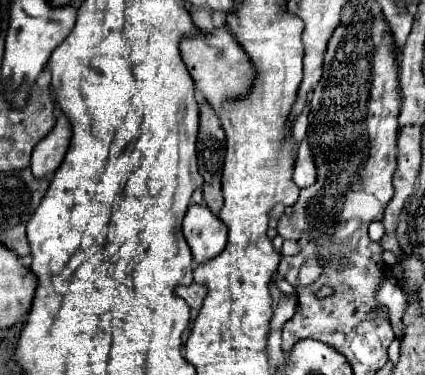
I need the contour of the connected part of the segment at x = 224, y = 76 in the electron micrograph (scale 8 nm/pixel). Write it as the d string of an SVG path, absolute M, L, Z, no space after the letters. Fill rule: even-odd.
M216 28L212 32L200 32L194 38L182 38L180 40L180 54L186 62L186 68L196 82L196 90L214 106L214 110L220 108L222 100L226 98L238 98L244 96L254 80L254 66L250 64L246 52L242 52L240 44L234 40L234 36L226 28Z

